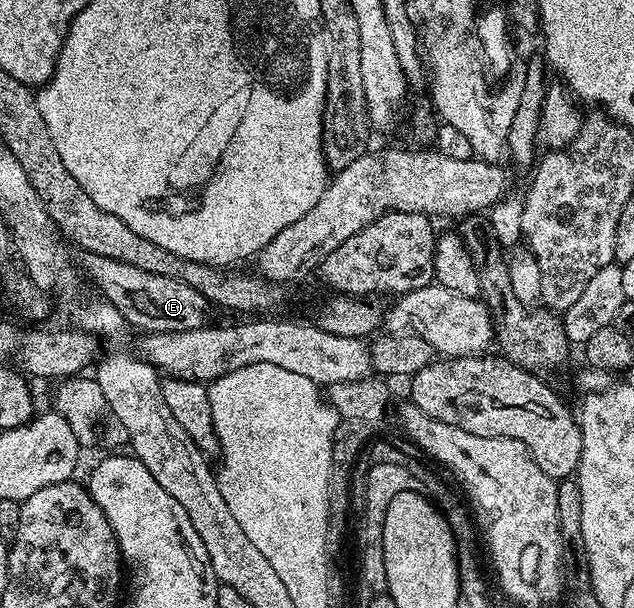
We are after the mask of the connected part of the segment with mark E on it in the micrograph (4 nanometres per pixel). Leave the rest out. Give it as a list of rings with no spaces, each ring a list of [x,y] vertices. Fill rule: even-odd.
[[[82,248],[75,249],[74,264],[83,275],[85,272],[96,283],[96,288],[100,291],[97,293],[110,301],[118,310],[118,314],[122,314],[125,325],[129,329],[137,328],[137,333],[194,330],[209,323],[208,299],[198,290],[194,290],[194,286],[178,282],[178,278],[150,274],[146,270],[138,270],[138,266],[118,262],[114,258],[102,258],[102,254],[92,254],[90,250]]]

